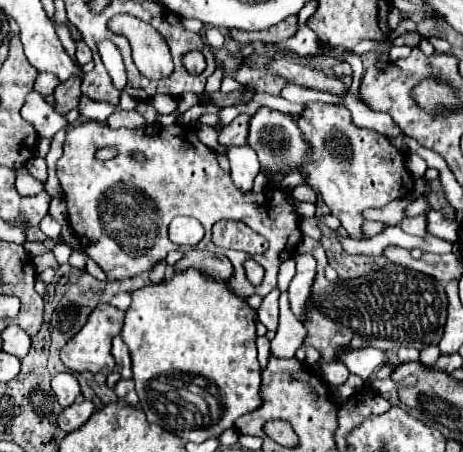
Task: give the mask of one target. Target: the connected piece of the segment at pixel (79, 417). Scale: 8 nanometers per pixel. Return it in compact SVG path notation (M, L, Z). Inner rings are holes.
M86 399L84 401L76 401L76 405L72 405L72 407L62 411L62 415L58 417L58 427L62 431L66 431L66 433L76 431L92 417L94 411L96 411L96 407L94 407L92 401L86 401Z

